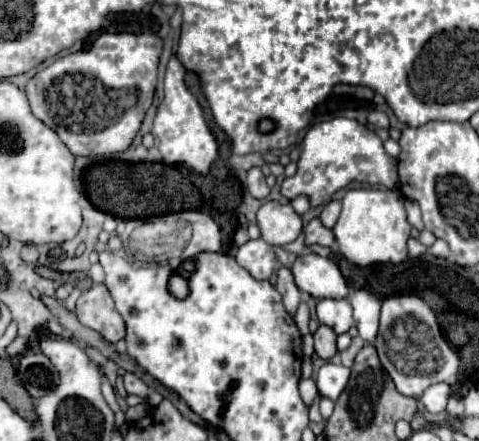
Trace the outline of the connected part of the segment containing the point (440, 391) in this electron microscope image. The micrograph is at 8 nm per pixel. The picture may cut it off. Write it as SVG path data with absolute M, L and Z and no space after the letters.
M436 383L436 385L426 389L426 393L424 393L424 407L430 413L442 413L442 411L446 411L450 395L452 395L452 387L448 383Z

